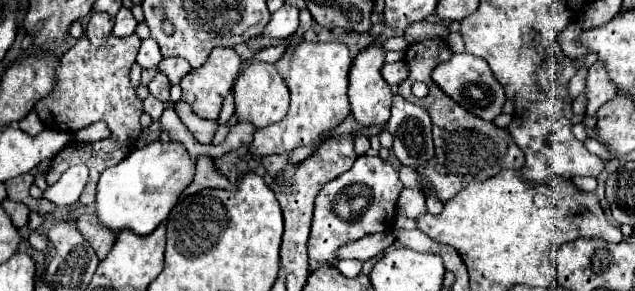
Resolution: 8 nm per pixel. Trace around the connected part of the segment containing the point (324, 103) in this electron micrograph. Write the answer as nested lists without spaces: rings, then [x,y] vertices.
[[[308,43],[288,45],[286,55],[276,63],[280,75],[290,89],[288,119],[282,119],[270,127],[256,129],[248,152],[252,156],[282,155],[298,147],[316,143],[324,133],[336,129],[348,115],[348,71],[352,65],[350,51],[344,43]]]

